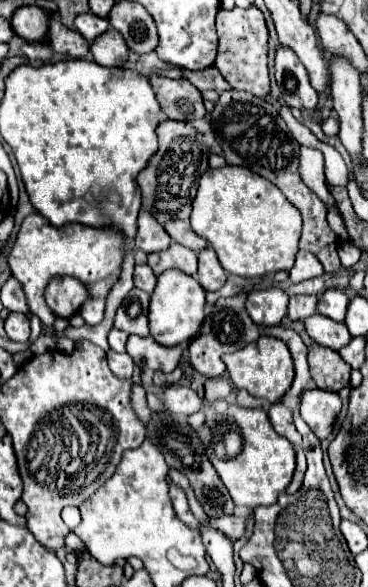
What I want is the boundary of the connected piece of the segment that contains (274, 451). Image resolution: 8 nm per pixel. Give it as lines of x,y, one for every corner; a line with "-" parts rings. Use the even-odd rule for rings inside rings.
228,405
226,411
230,415
230,425
234,425
238,435
242,437
240,453
230,457
224,447
218,447
216,441
202,441
208,459
212,461
214,469
218,471
222,483
230,491
230,497
236,505
244,505
248,509
254,509
258,505
274,505
278,501
278,495
288,487
296,467
292,443
274,431
262,407
246,409
238,405

